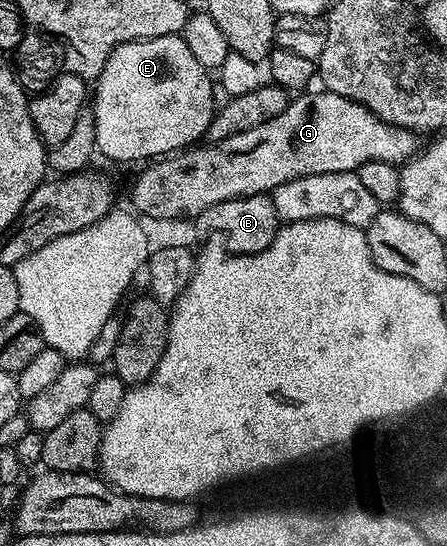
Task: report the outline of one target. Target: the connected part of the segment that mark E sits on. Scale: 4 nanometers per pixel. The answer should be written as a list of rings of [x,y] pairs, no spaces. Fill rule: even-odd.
[[[168,34],[158,38],[148,38],[142,42],[128,42],[122,46],[115,47],[107,60],[107,64],[103,64],[103,72],[95,79],[95,86],[97,86],[97,91],[94,94],[92,91],[91,109],[95,116],[95,140],[97,141],[100,157],[110,158],[113,162],[142,161],[141,163],[144,163],[146,160],[160,159],[162,156],[176,155],[178,152],[200,143],[208,135],[209,125],[215,113],[215,105],[213,106],[213,86],[215,90],[215,82],[199,64],[199,60],[195,60],[195,56],[191,56],[191,48],[187,48],[184,37]]]

